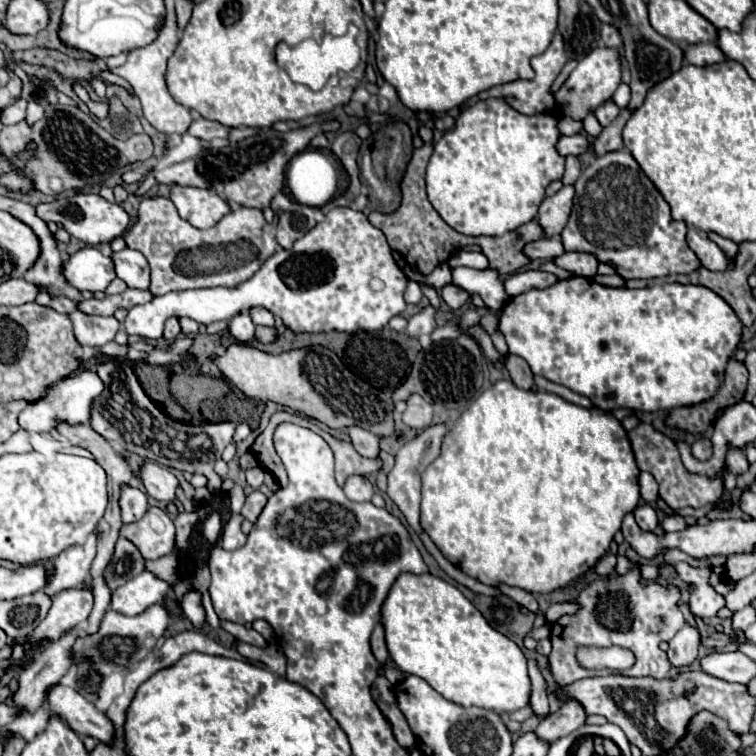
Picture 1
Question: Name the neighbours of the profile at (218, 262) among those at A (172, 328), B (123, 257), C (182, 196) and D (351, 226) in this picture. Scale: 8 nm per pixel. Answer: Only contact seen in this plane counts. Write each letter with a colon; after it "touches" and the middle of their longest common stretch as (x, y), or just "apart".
A: apart
B: touches (145, 260)
C: touches (190, 222)
D: touches (220, 286)

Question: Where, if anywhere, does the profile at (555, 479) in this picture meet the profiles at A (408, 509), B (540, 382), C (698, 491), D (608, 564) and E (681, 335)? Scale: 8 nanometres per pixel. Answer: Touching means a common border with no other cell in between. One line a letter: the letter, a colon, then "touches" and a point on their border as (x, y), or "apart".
A: touches (420, 481)
B: touches (564, 398)
C: touches (631, 447)
D: touches (599, 559)
E: touches (601, 409)

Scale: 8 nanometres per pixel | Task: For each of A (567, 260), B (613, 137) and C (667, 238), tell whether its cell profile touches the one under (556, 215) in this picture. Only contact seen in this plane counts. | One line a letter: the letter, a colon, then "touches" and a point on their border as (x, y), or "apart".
A: apart
B: apart
C: touches (571, 209)

